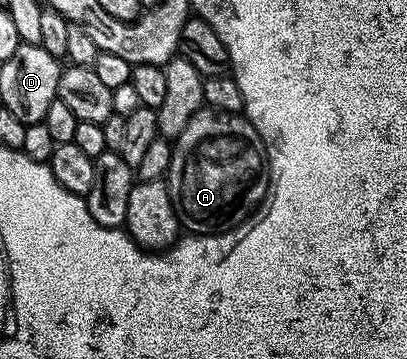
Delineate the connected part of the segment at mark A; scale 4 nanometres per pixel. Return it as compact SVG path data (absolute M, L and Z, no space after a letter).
M203 106L196 114L192 114L192 118L188 118L188 126L184 126L173 145L174 153L168 173L170 201L178 211L181 227L187 233L208 236L211 232L231 232L259 211L272 187L270 166L264 142L245 115Z

